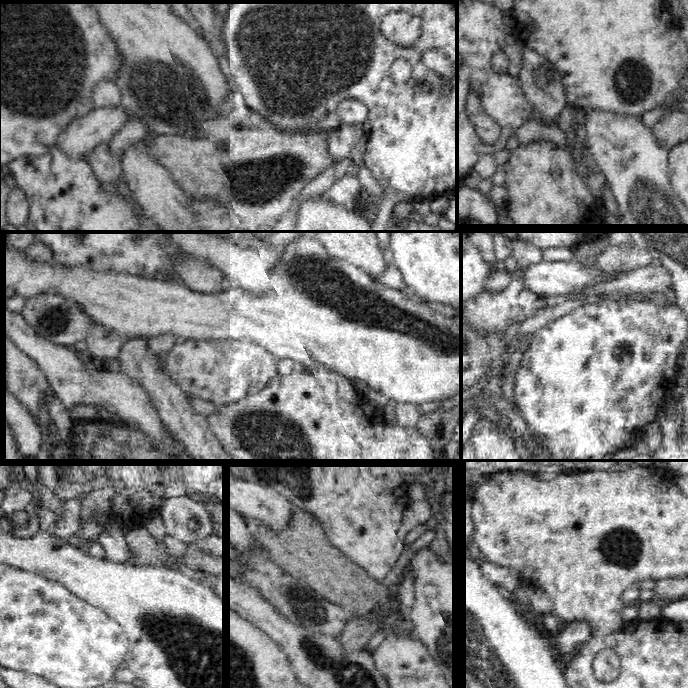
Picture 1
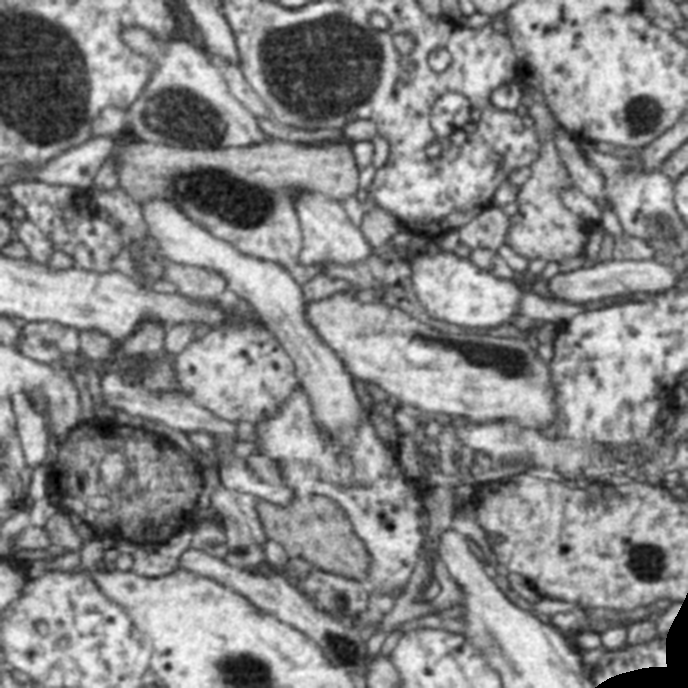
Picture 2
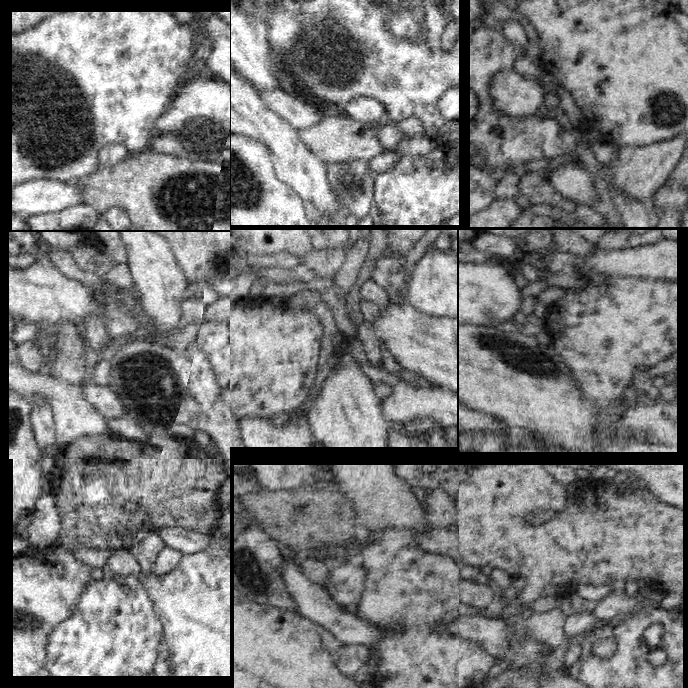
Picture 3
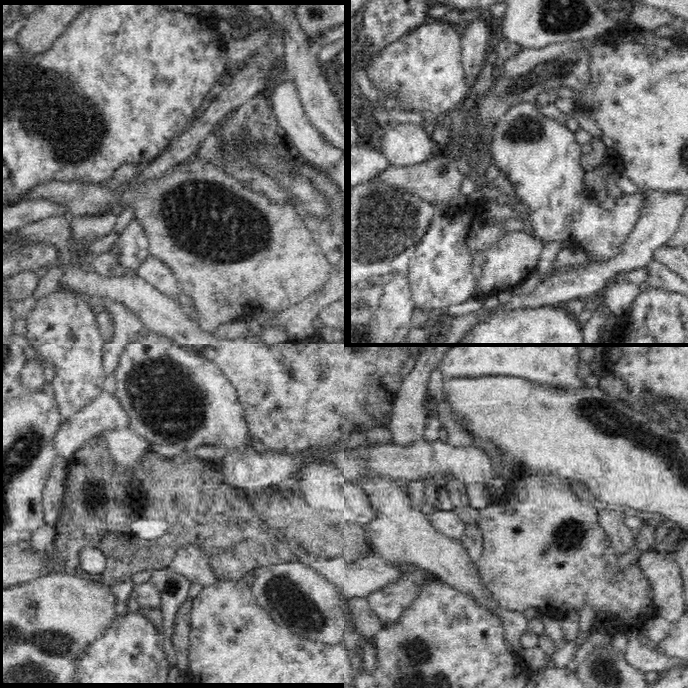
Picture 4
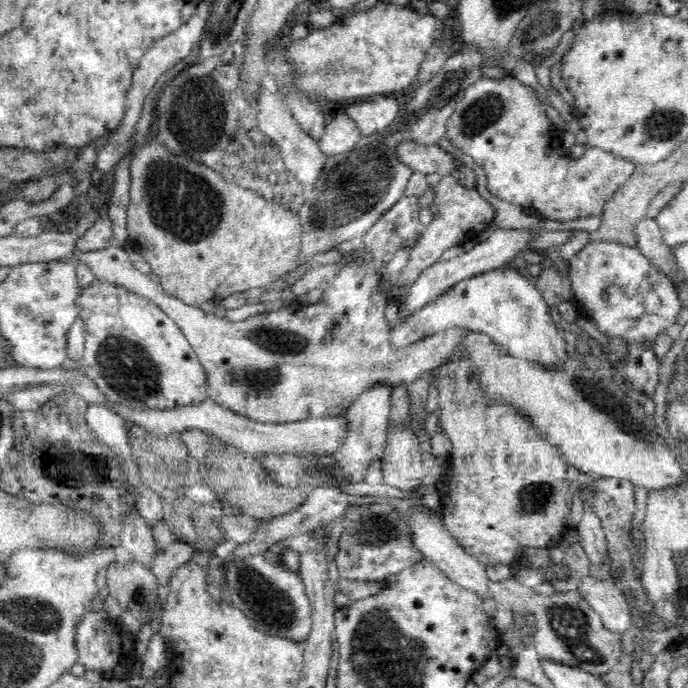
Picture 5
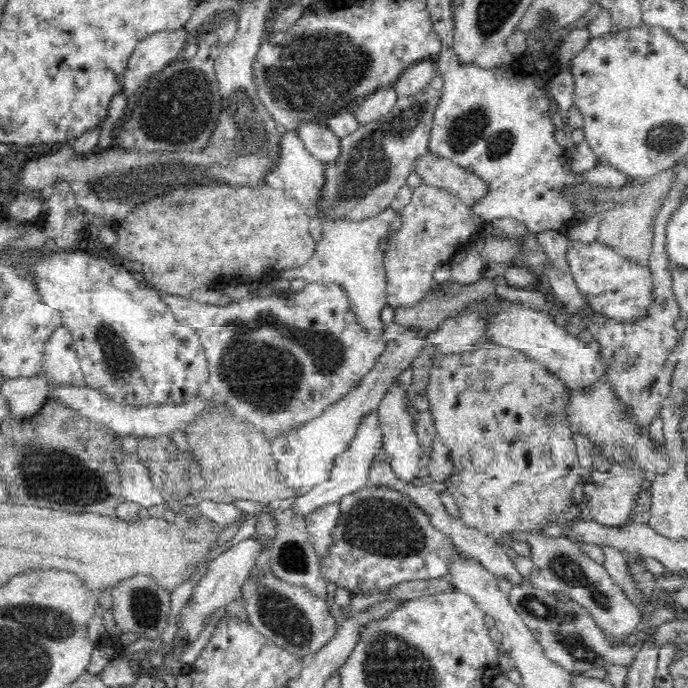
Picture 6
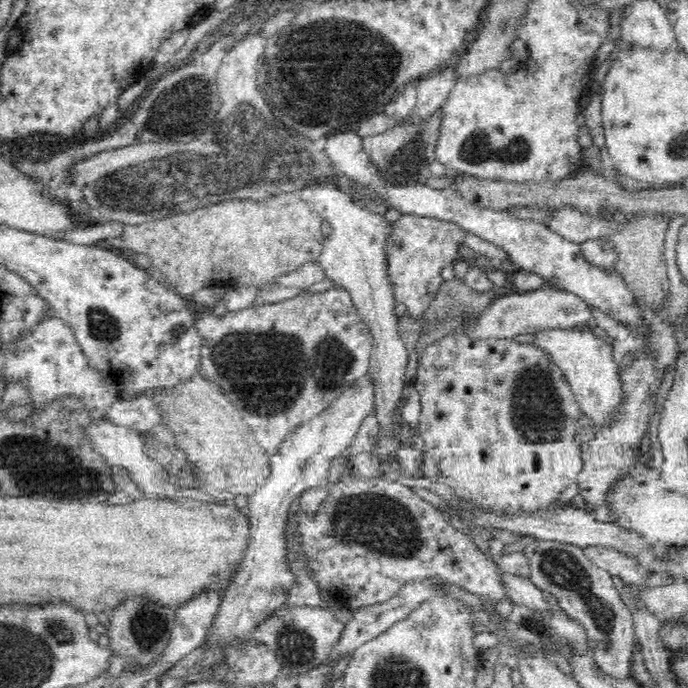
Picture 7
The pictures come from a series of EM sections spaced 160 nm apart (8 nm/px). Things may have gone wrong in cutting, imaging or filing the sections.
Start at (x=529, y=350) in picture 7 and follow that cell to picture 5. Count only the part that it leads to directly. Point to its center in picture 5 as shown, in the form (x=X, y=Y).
(x=505, y=489)

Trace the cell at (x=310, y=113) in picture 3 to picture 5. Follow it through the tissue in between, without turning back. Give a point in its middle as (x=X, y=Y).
(x=342, y=133)

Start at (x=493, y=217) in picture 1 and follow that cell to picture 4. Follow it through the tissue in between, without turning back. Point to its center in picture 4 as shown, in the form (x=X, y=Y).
(x=512, y=259)

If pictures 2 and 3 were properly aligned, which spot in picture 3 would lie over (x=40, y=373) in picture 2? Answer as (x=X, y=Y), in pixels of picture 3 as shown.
(x=54, y=383)

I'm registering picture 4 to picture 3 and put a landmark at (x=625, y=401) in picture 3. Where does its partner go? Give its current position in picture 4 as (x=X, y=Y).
(x=673, y=447)

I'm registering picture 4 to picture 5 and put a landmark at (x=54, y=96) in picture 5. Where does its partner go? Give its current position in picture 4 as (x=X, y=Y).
(x=83, y=132)

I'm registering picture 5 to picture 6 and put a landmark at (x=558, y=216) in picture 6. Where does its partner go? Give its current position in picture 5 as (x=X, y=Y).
(x=559, y=206)

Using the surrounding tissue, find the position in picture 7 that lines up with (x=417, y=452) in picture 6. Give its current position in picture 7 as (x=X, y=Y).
(x=415, y=453)

